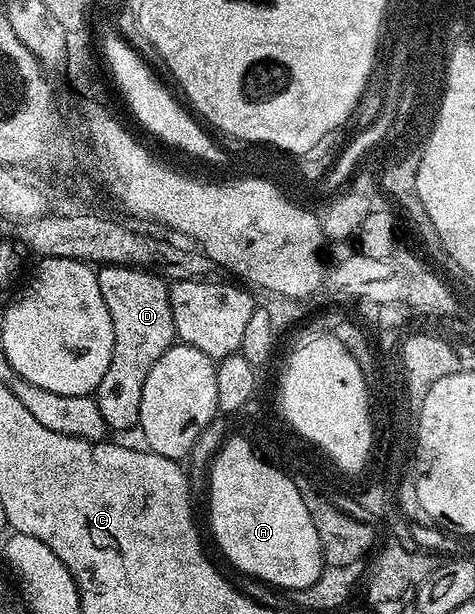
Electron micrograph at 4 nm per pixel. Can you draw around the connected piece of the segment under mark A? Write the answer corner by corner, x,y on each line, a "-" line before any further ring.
247,437
232,438
220,450
212,466
212,479
208,482
208,518
212,521
212,534
220,550
241,570
260,582
281,586
295,592
314,584
326,563
320,550
320,537
312,523
310,512
296,495
294,484
279,466
265,460

